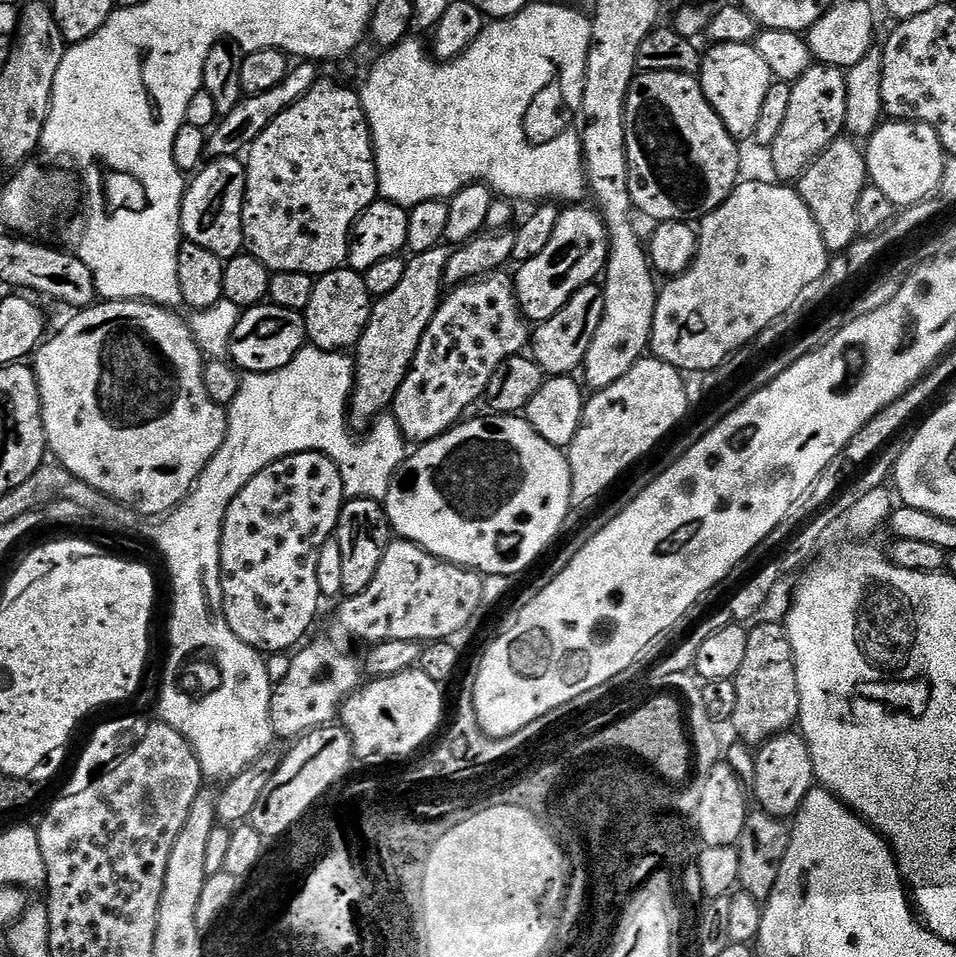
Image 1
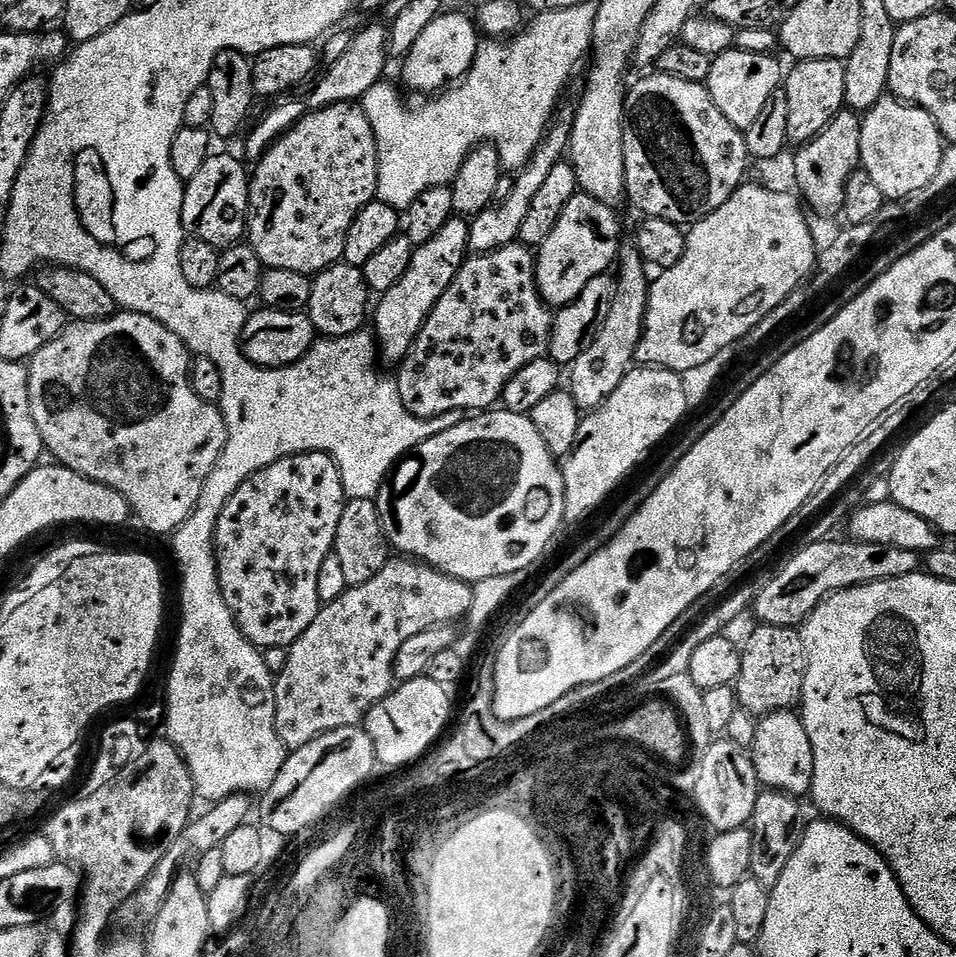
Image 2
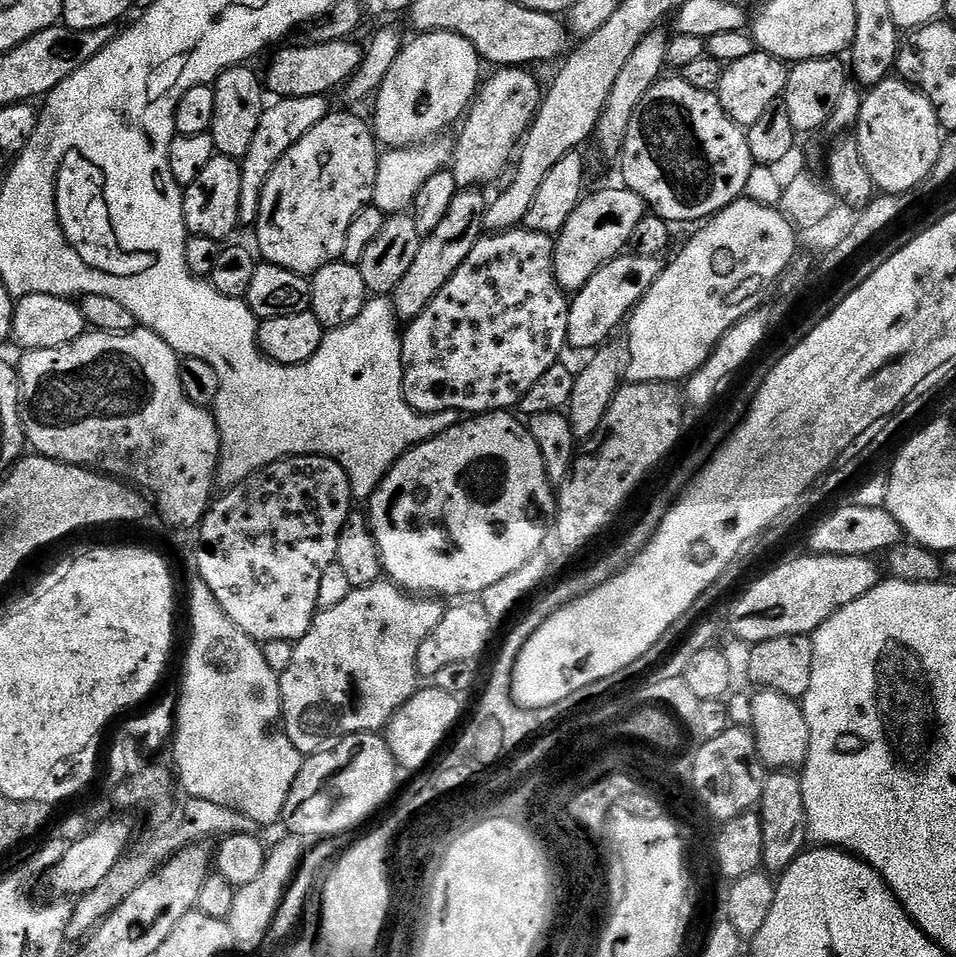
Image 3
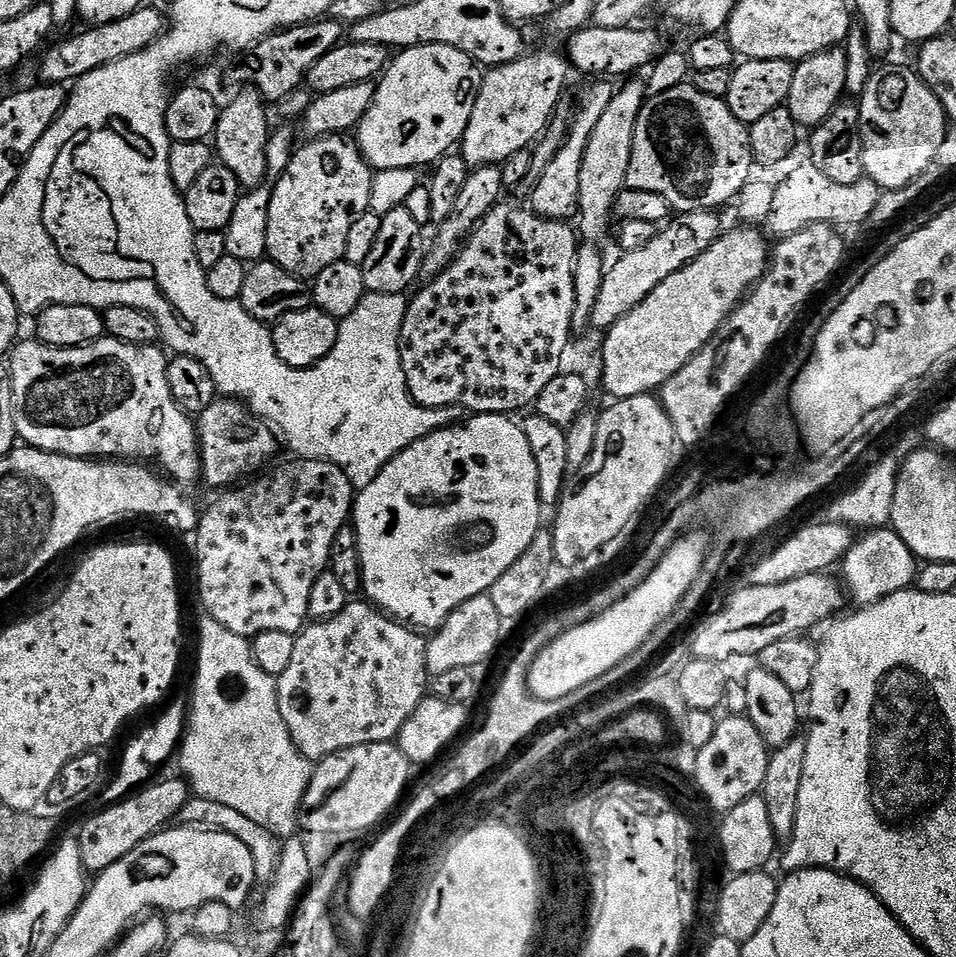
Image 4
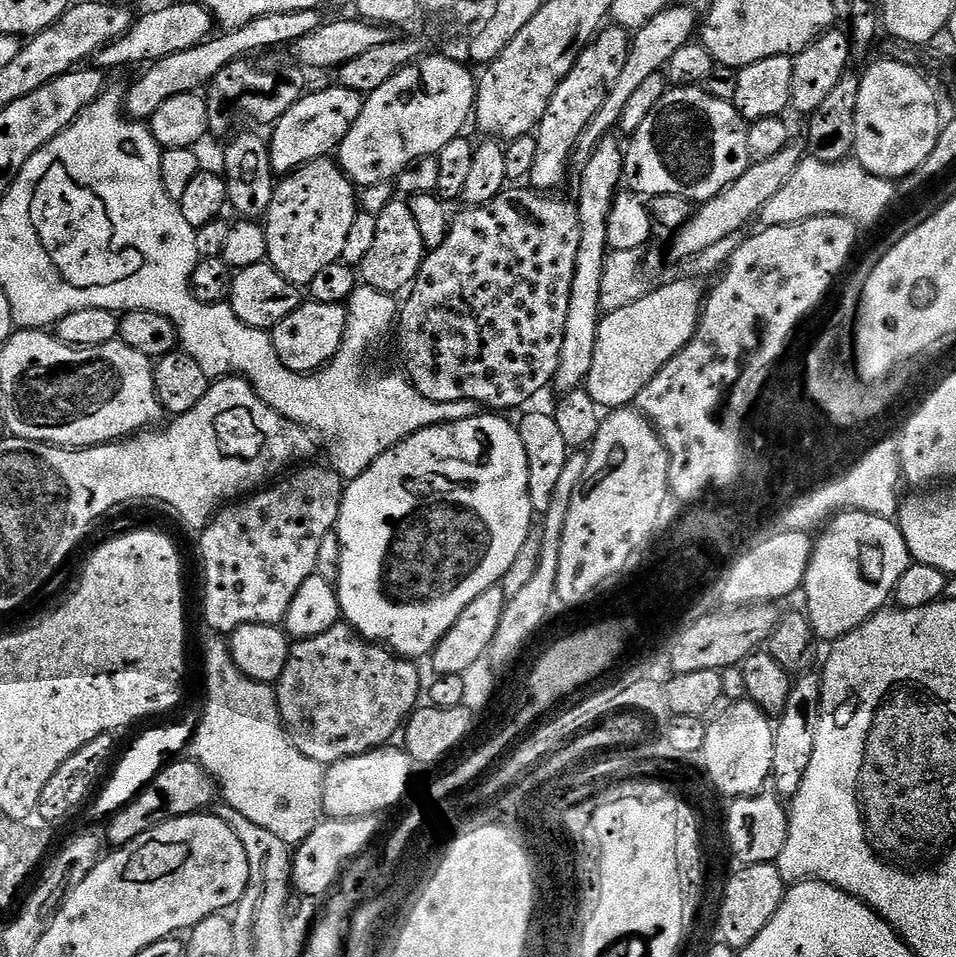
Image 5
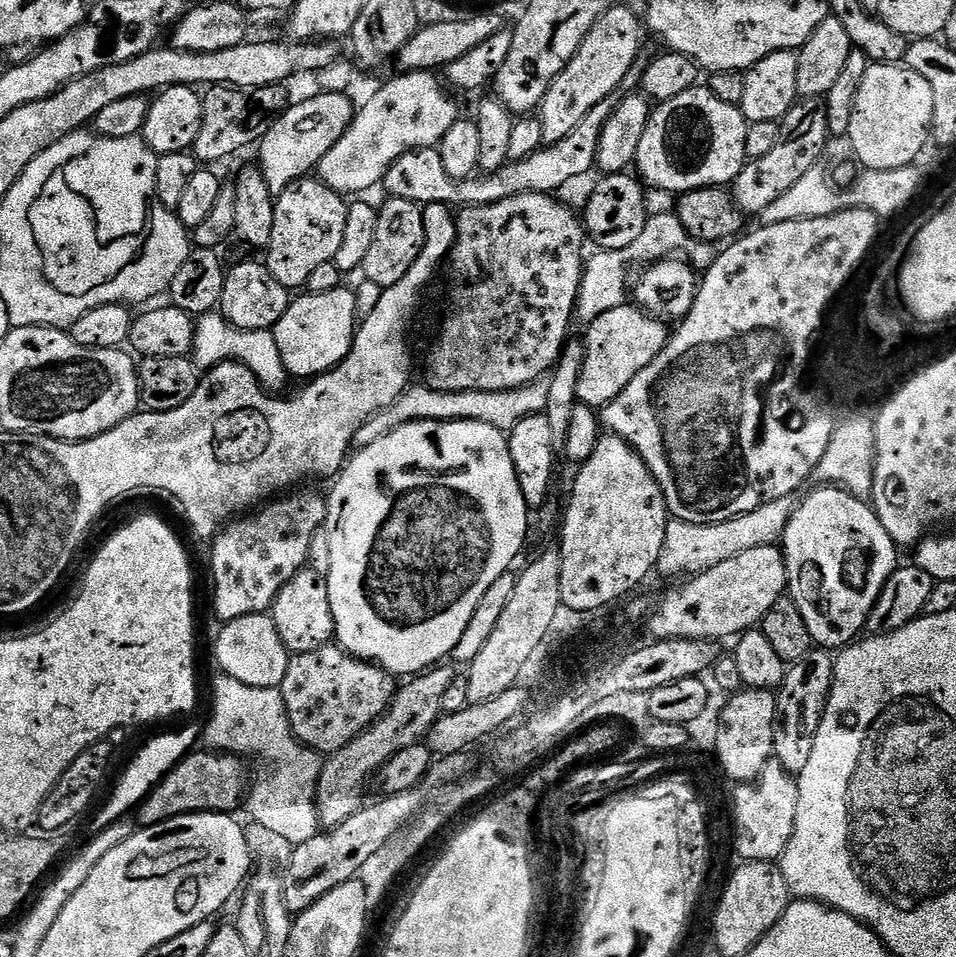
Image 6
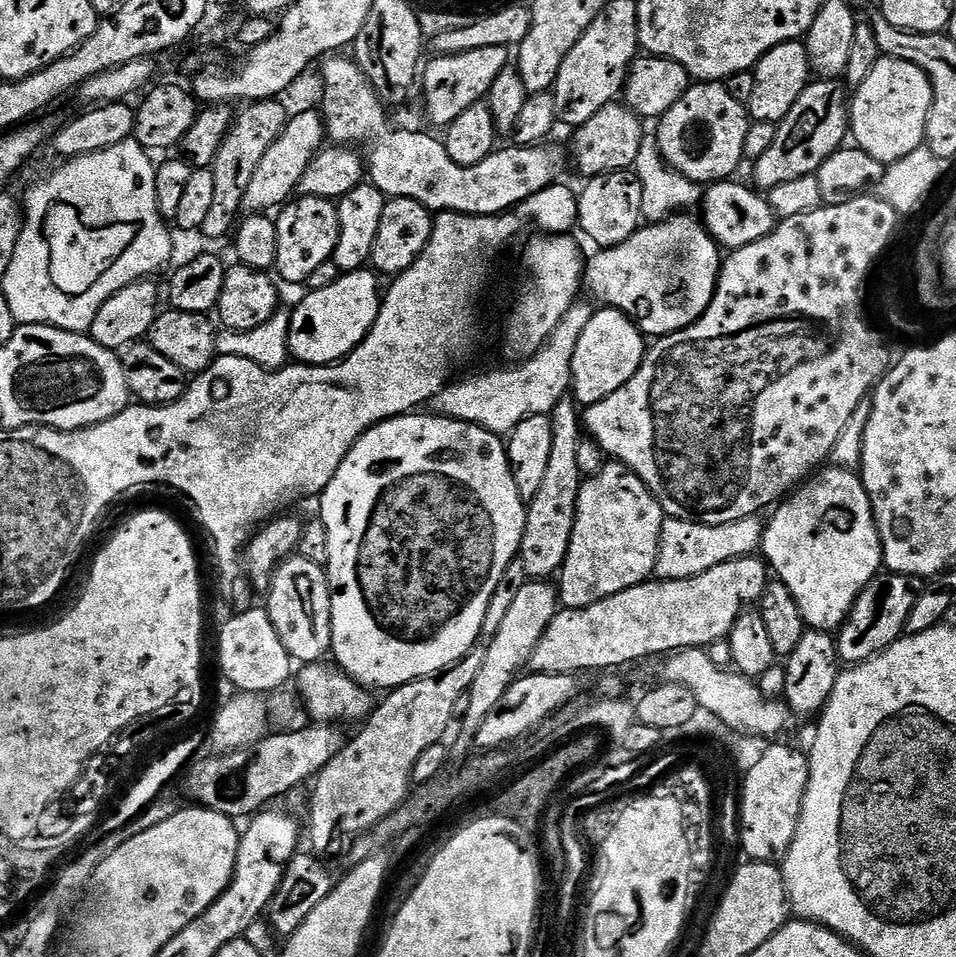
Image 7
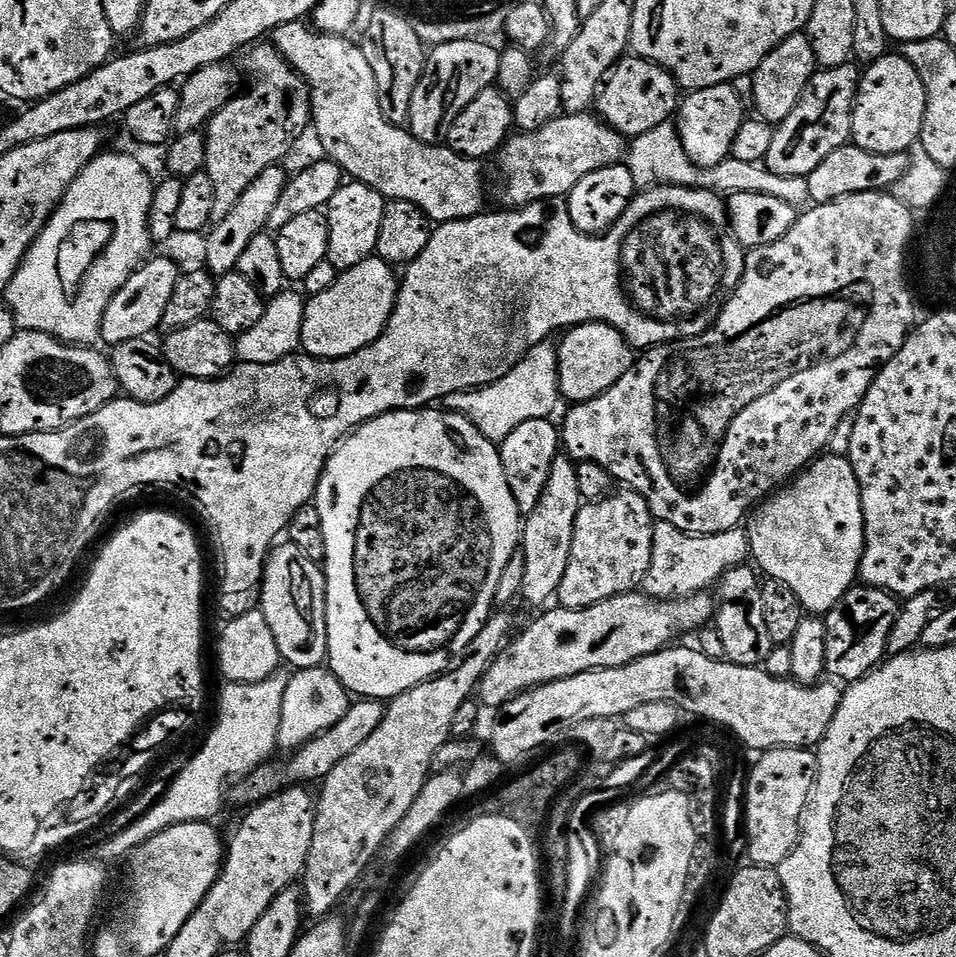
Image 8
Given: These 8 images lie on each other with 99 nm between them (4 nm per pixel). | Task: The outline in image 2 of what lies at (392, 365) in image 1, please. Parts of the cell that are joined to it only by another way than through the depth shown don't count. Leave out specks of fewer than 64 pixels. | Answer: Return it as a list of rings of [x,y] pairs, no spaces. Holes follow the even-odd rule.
[[[453,218],[430,238],[430,242],[419,245],[413,251],[410,258],[410,266],[406,274],[402,274],[401,280],[390,290],[386,290],[379,297],[380,300],[374,304],[374,320],[376,316],[376,328],[374,335],[378,345],[378,356],[381,361],[384,360],[393,366],[403,364],[404,359],[408,357],[408,351],[412,344],[418,338],[426,318],[438,306],[438,298],[446,294],[450,282],[454,282],[456,269],[464,265],[466,257],[469,255],[468,239],[470,230],[469,221],[464,218]]]

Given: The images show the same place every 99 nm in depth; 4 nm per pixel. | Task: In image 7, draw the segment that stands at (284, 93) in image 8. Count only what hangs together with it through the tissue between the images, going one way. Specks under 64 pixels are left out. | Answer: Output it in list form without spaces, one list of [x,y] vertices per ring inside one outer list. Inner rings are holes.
[[[268,99],[252,102],[239,117],[233,119],[232,127],[224,136],[222,146],[216,152],[216,161],[211,166],[214,174],[214,202],[210,206],[210,214],[206,214],[206,222],[198,229],[199,235],[208,240],[220,240],[223,236],[231,237],[242,216],[246,186],[250,186],[250,178],[258,170],[258,162],[262,162],[262,154],[274,146],[274,142],[288,125],[290,117],[280,105],[279,99]]]

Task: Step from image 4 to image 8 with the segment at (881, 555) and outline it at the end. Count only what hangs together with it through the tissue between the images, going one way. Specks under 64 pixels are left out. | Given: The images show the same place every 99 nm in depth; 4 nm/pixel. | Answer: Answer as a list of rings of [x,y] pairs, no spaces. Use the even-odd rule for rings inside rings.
[[[828,455],[813,460],[790,486],[767,497],[746,524],[750,556],[759,571],[786,582],[808,614],[827,614],[853,588],[864,553],[864,515],[854,466],[847,455]]]

